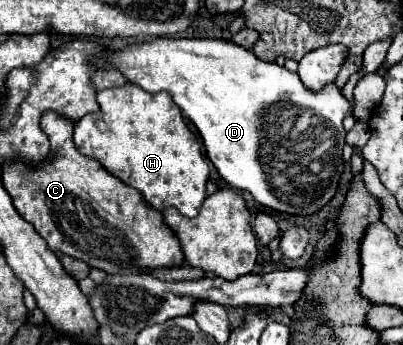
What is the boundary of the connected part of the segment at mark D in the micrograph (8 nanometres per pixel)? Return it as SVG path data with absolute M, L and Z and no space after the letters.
M155 38L155 40L147 40L147 42L135 42L135 44L127 44L125 48L119 48L119 50L111 50L107 48L99 58L93 58L93 64L97 68L105 68L105 70L119 70L121 74L125 74L125 78L131 82L131 84L137 84L141 86L143 90L147 92L169 92L175 102L179 104L179 108L183 110L183 114L197 126L201 138L203 138L203 144L205 144L205 150L207 150L207 156L209 160L213 162L213 166L217 168L217 172L221 174L221 178L225 182L229 182L231 186L239 188L239 190L245 190L249 192L259 204L263 206L269 206L273 210L279 210L279 212L287 212L287 214L313 214L317 210L321 210L335 194L337 190L337 180L339 180L339 174L343 172L343 158L341 158L341 152L343 152L343 146L345 146L345 130L343 130L343 120L347 116L351 116L353 112L353 106L351 102L341 94L341 90L335 86L335 84L327 84L321 92L311 92L303 86L303 82L299 80L297 74L289 72L285 66L279 66L275 62L263 62L259 60L251 50L239 46L239 44L233 44L233 42L225 42L225 40L209 40L209 38L191 38L191 40L175 40L175 38Z

